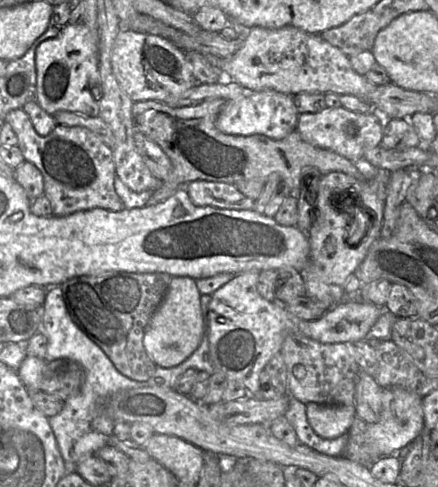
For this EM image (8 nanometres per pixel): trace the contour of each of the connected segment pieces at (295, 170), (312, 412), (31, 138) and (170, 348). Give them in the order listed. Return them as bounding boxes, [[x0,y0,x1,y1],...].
[[133,98,366,207],[307,404,357,439],[3,108,125,217],[143,276,203,367]]

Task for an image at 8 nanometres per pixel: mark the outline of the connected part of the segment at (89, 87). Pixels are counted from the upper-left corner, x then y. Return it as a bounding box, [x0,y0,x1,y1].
[36,24,102,115]

